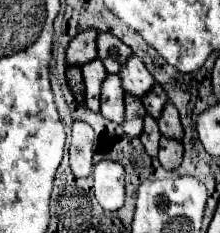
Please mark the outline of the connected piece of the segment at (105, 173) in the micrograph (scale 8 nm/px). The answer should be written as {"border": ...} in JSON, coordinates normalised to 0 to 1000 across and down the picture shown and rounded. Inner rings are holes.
{"border":[[[459,687],[432,704],[423,764],[432,764],[441,867],[495,910],[541,901],[568,858],[568,730],[559,730],[559,712],[523,687]]]}

